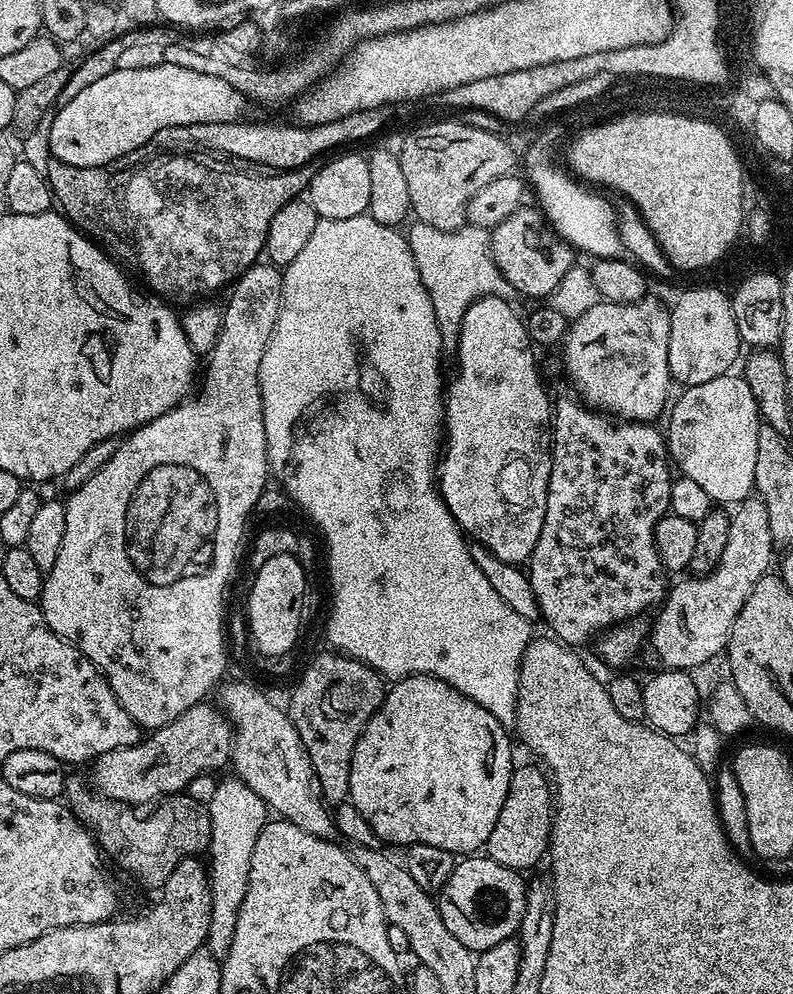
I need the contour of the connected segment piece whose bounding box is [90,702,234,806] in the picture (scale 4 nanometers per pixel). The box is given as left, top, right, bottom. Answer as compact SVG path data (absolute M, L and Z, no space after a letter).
M201 702L195 704L190 710L186 710L186 714L174 718L174 722L145 735L134 746L110 750L106 754L97 756L91 765L93 768L90 784L100 795L111 800L133 806L148 803L151 805L153 802L163 800L165 796L183 793L188 784L194 782L194 778L215 773L217 771L215 768L222 767L224 763L227 765L232 759L233 747L234 729L228 716L219 707L211 708L208 702Z

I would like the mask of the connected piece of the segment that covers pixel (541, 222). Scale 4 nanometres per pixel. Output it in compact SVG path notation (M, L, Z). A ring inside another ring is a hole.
M522 206L510 218L491 229L492 257L502 270L502 274L510 286L521 297L545 296L551 297L558 282L567 281L568 272L574 266L574 249L551 227L539 207Z

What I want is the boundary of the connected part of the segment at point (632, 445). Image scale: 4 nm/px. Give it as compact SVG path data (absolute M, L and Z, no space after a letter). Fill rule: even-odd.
M569 396L562 397L557 404L556 401L554 404L554 419L550 425L552 469L546 494L546 518L542 522L542 534L538 534L538 542L532 551L532 558L527 561L526 571L528 581L532 583L532 589L538 598L543 623L546 622L552 627L551 635L562 644L580 646L576 644L584 644L587 640L595 641L601 634L640 618L643 612L650 611L651 613L663 601L670 587L670 580L667 580L669 577L666 575L664 563L660 561L660 555L656 549L656 527L661 518L669 515L670 512L670 486L674 479L674 472L670 467L665 433L661 429L659 432L655 423L622 420L609 416Z

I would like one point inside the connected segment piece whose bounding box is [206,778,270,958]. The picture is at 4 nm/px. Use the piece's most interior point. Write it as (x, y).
(237, 813)

